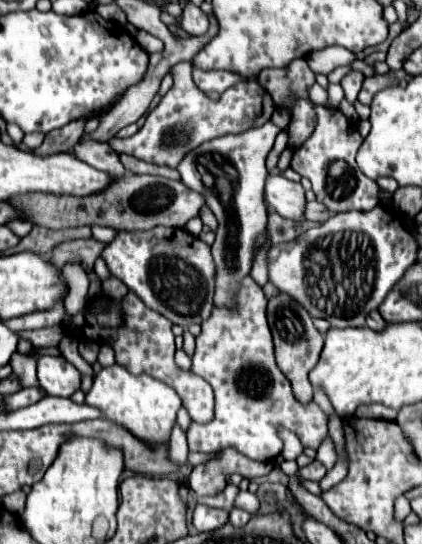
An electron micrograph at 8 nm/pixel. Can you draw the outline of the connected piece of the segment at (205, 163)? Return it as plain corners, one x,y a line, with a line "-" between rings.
267,121
265,125
249,129
241,135
217,137
189,151
177,165
181,181
189,189
203,195
207,207
219,221
215,233
217,239
211,245
215,261
215,307
235,309
241,281
251,273
255,241
267,229
267,205
263,199
263,183
267,175
265,159
279,131
281,129
275,123

